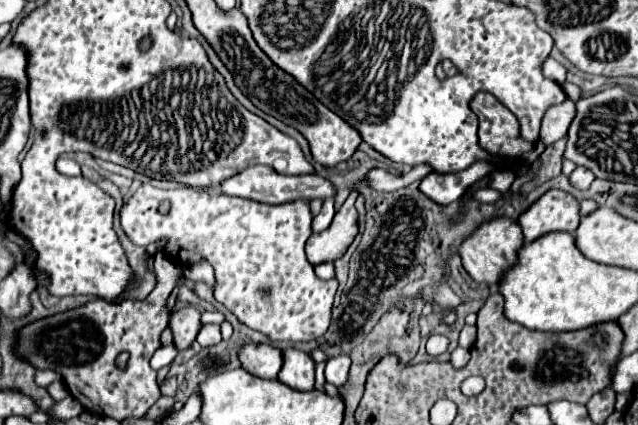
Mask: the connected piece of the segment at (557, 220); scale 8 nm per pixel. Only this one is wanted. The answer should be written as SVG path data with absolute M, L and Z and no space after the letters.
M549 190L517 222L523 228L525 244L551 232L573 234L579 226L579 202L563 190Z

